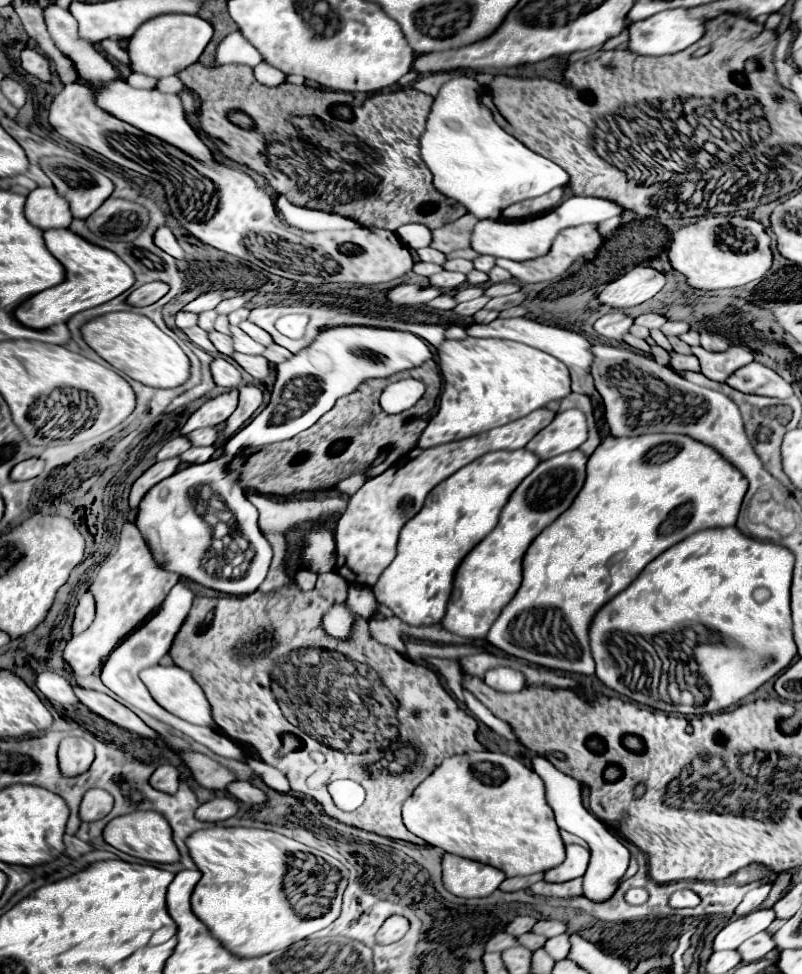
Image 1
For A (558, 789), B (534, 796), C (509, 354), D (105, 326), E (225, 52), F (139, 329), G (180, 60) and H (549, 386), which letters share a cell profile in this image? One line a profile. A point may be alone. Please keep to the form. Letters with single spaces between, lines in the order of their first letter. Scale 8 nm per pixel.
A
B
C H
D F
E
G

